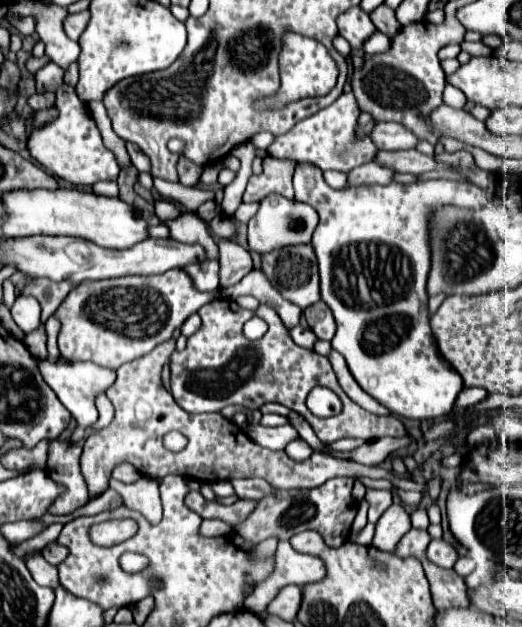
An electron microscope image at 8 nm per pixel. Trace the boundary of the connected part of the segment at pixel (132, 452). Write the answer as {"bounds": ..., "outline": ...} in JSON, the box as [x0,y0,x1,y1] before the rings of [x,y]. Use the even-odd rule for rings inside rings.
{"bounds":[81,339,387,497],"outline":[[[169,339],[159,345],[159,353],[147,353],[117,369],[117,379],[107,389],[107,397],[115,407],[115,417],[105,429],[89,435],[81,455],[81,471],[93,497],[107,489],[109,475],[113,467],[121,461],[133,463],[141,475],[153,479],[171,473],[187,475],[205,483],[239,477],[261,477],[275,489],[313,489],[317,485],[323,485],[327,479],[341,475],[353,479],[361,475],[373,479],[387,475],[379,467],[365,467],[353,461],[339,461],[325,453],[313,453],[305,461],[293,461],[283,451],[271,451],[257,445],[245,435],[241,427],[237,429],[233,421],[221,417],[219,413],[191,415],[183,411],[161,383],[163,365],[169,361],[173,349],[175,339]],[[169,431],[179,431],[189,439],[183,451],[173,453],[163,447],[163,435]]]}

